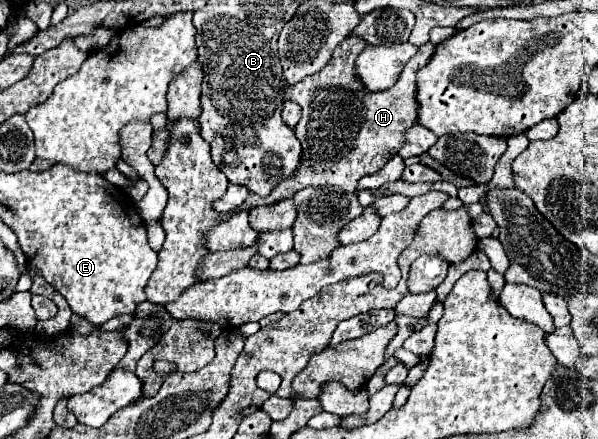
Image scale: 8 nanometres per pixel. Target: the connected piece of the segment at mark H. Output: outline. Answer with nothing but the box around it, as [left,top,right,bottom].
[238,36,434,210]

